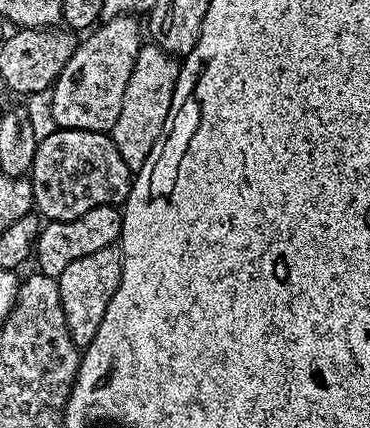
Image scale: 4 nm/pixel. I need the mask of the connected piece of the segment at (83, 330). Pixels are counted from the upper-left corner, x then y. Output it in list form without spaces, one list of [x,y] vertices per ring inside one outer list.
[[[112,244],[103,250],[95,250],[95,254],[86,254],[84,258],[71,262],[71,266],[67,266],[67,270],[56,277],[59,298],[63,302],[65,325],[71,334],[71,342],[75,342],[79,350],[85,349],[95,334],[99,334],[103,314],[107,314],[107,306],[111,306],[111,298],[115,298],[115,290],[119,290],[122,270],[120,247]]]

